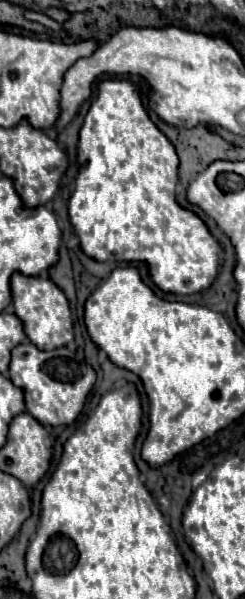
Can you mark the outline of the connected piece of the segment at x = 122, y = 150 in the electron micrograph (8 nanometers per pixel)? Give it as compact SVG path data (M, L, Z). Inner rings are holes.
M105 79L99 85L99 95L95 97L95 101L89 107L89 113L85 117L85 123L81 127L81 135L79 135L79 147L77 147L77 159L79 159L79 175L75 181L75 191L69 199L69 219L79 235L81 247L83 251L93 257L95 261L109 261L111 257L115 257L117 261L147 261L149 269L151 269L151 277L153 281L163 289L163 291L171 291L171 293L179 293L179 295L189 295L189 293L197 293L207 289L219 271L219 251L221 245L219 241L211 235L211 231L207 229L207 225L201 221L201 217L197 217L193 211L183 209L177 203L177 195L175 195L175 185L177 185L177 167L179 167L179 159L175 153L175 147L171 145L171 141L155 127L155 123L149 119L143 103L141 103L141 93L137 89L137 85L133 85L129 79Z

